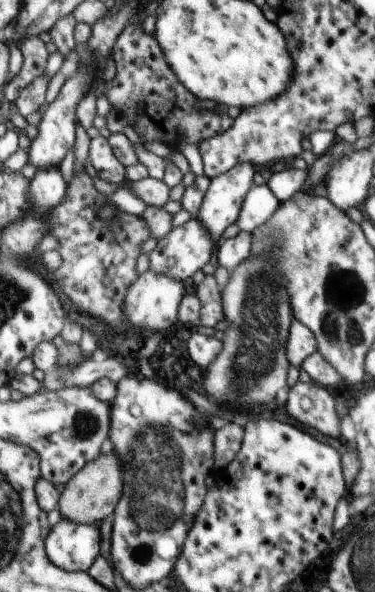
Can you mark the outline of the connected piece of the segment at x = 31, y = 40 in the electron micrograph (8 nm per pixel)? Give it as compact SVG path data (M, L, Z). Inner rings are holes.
M27 37L21 41L20 46L26 57L26 66L18 80L20 80L20 86L25 89L44 74L49 53L46 43L40 37Z

